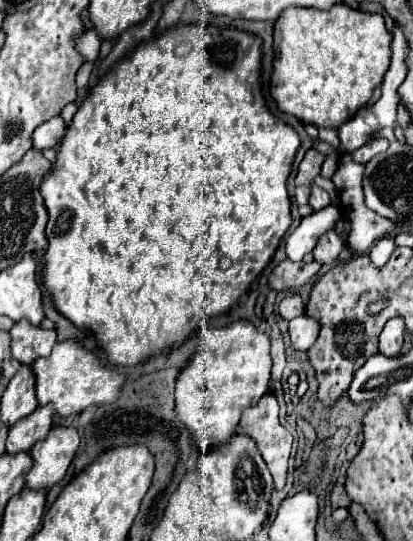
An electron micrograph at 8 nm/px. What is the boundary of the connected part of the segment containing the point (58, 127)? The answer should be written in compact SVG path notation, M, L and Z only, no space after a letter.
M54 116L34 130L32 146L38 150L56 148L60 144L60 140L64 138L64 134L66 134L66 122L62 120L62 116Z

